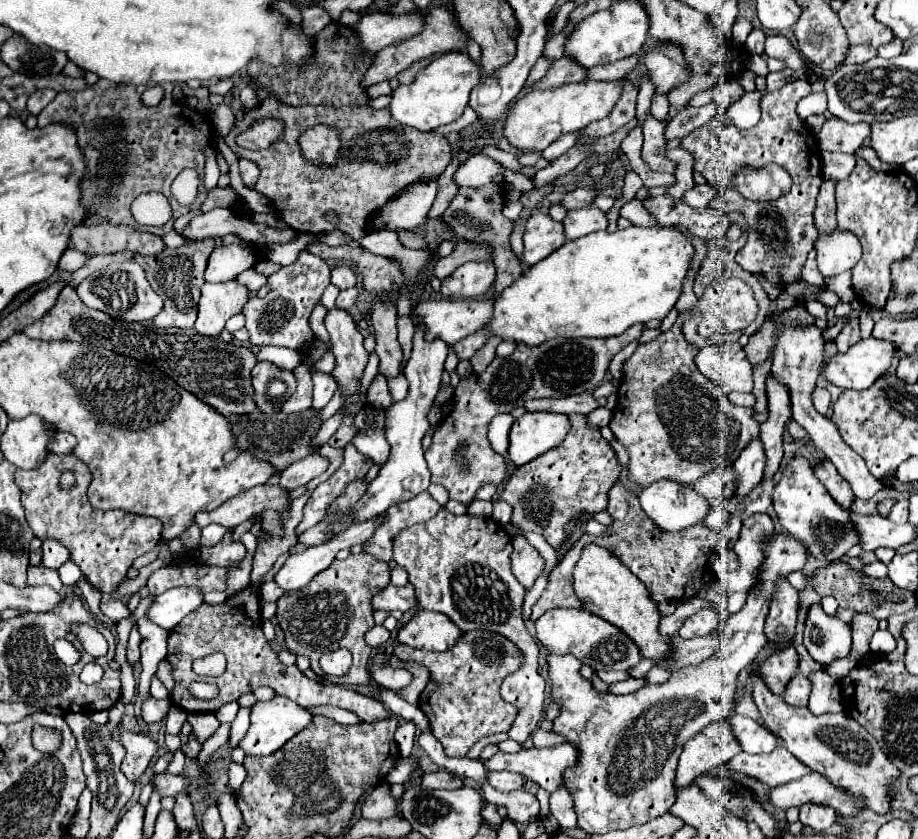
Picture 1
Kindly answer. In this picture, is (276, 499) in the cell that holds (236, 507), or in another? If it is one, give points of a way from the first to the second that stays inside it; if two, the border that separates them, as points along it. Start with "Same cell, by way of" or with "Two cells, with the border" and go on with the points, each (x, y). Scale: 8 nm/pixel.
Same cell, by way of (256, 491), (272, 504)

